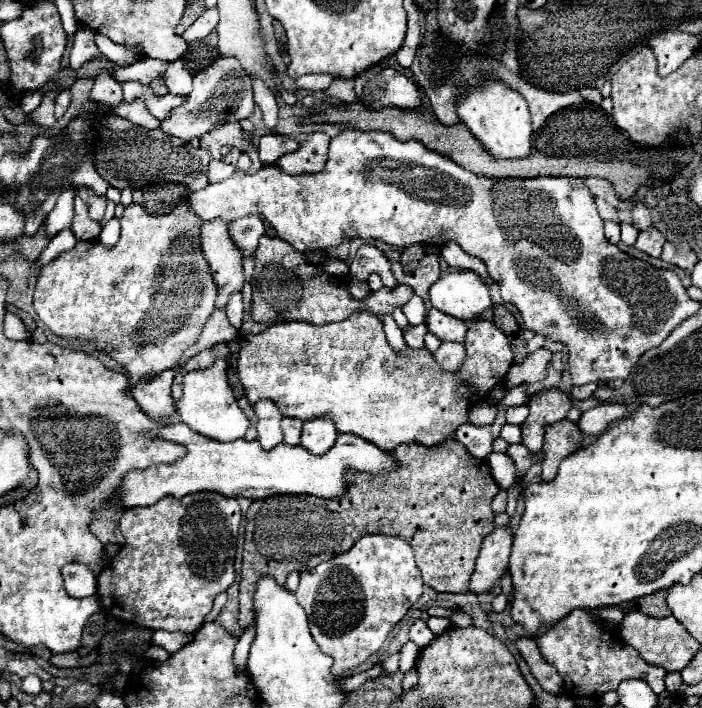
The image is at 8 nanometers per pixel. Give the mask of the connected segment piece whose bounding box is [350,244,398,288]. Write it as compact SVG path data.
M360 246L360 250L356 252L352 264L350 264L350 276L356 276L358 280L366 282L368 276L376 272L380 274L382 282L388 286L388 288L396 288L398 286L398 280L390 268L390 260L376 248L376 246Z

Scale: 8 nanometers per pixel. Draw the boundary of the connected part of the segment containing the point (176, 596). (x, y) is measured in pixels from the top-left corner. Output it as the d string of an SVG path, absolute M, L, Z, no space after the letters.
M212 492L188 494L178 498L162 498L146 508L130 508L120 518L120 530L126 544L104 566L98 576L98 600L106 616L138 624L150 630L190 632L194 634L206 614L212 610L214 598L234 584L234 554L240 526L240 506L236 498L224 498Z

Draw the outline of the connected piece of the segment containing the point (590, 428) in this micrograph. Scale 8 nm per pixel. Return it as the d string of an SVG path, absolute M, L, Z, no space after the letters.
M600 404L600 406L586 410L582 414L578 426L584 434L600 436L612 422L622 420L626 414L628 414L626 406L622 406L622 404Z

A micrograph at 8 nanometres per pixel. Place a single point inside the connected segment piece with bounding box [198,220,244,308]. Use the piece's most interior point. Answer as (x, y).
(224, 260)

